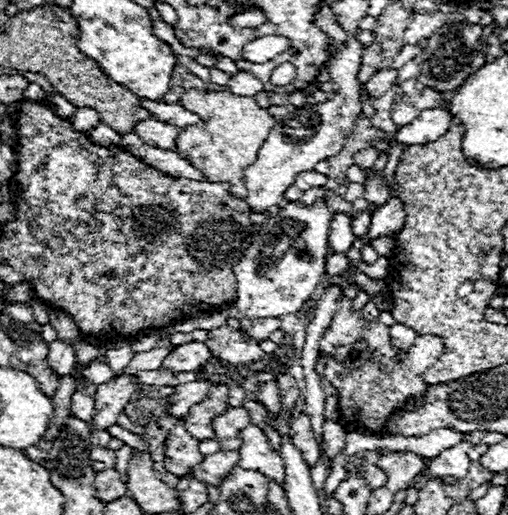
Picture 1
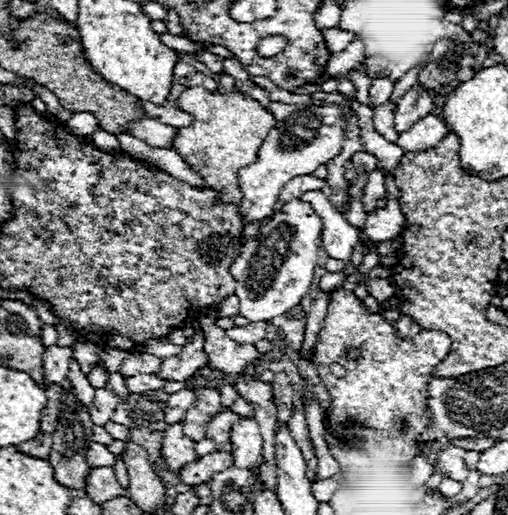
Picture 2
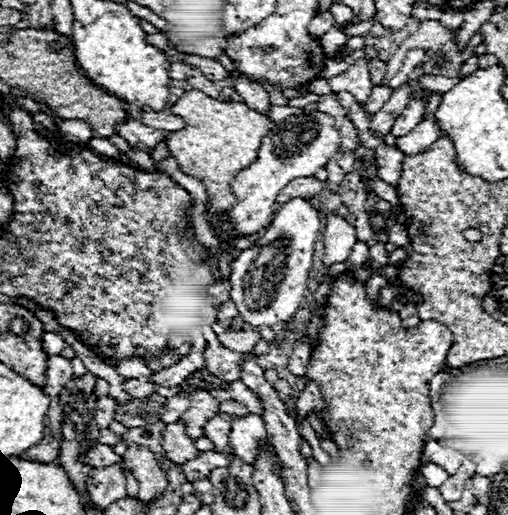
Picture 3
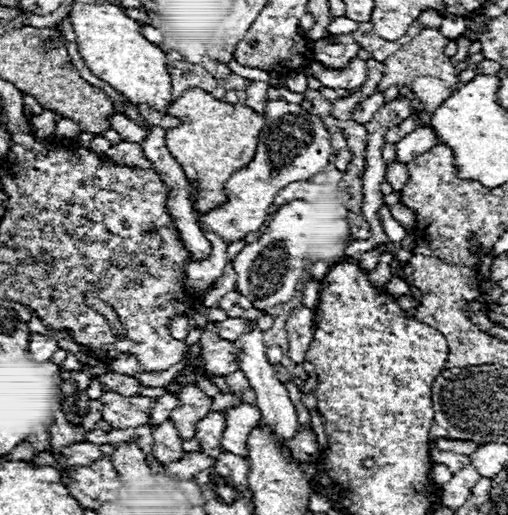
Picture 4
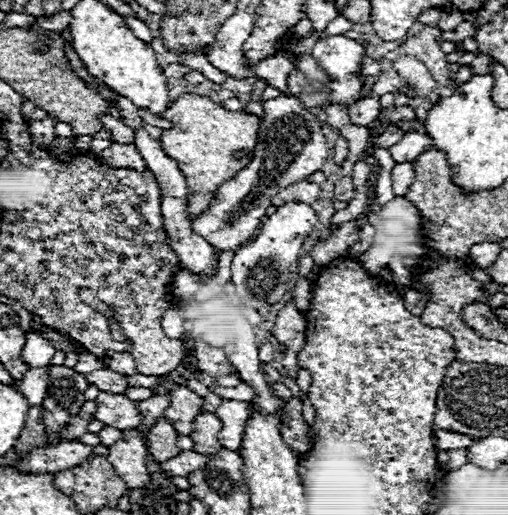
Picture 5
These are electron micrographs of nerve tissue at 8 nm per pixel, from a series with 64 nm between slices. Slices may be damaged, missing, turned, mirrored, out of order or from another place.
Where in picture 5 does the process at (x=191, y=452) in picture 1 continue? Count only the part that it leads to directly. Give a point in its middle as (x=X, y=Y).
(x=162, y=438)

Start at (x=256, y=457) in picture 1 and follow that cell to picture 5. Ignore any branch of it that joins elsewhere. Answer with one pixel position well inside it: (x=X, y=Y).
(x=234, y=414)

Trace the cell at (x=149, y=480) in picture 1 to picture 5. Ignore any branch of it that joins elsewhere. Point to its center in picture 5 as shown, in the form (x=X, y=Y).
(x=128, y=457)

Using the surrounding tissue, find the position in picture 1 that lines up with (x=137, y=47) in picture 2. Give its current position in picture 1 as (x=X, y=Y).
(x=133, y=47)

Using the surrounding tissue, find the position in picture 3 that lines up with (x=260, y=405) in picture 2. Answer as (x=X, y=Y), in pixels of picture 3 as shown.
(x=264, y=409)

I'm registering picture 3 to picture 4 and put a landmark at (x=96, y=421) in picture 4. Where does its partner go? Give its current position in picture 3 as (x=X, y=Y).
(x=103, y=421)

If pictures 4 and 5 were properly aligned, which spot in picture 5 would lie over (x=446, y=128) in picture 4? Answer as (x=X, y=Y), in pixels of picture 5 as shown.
(x=445, y=126)

